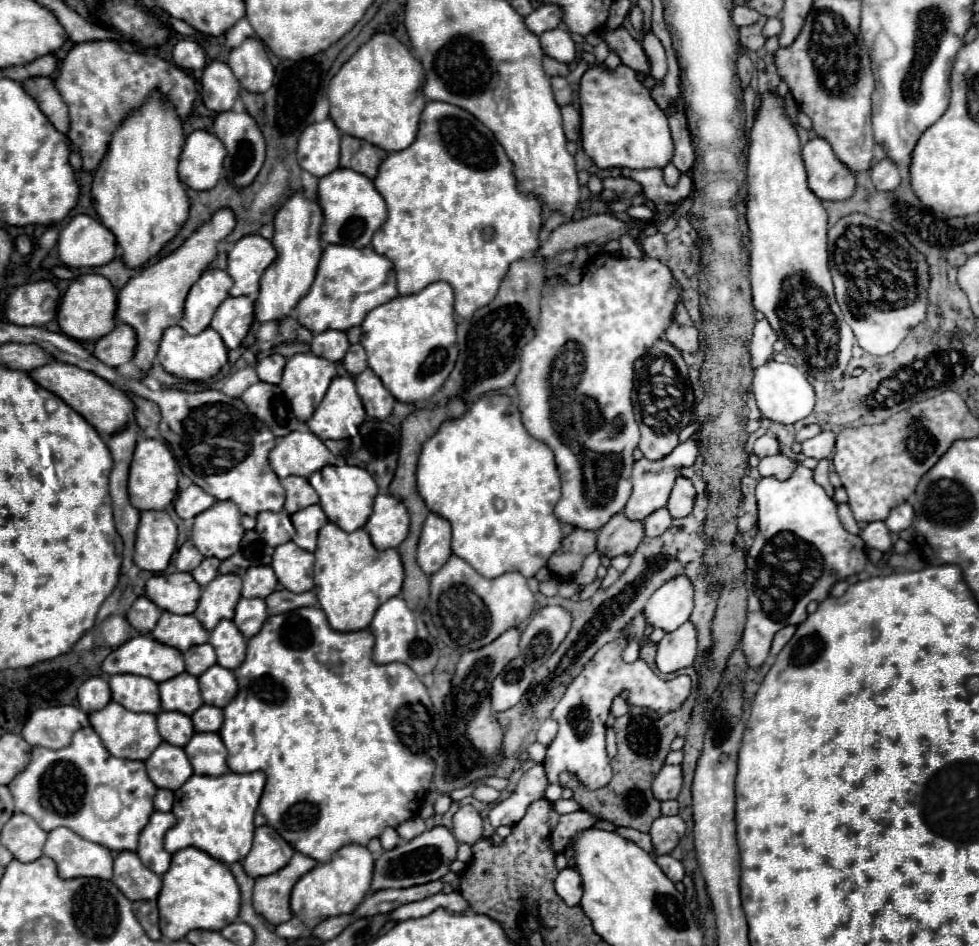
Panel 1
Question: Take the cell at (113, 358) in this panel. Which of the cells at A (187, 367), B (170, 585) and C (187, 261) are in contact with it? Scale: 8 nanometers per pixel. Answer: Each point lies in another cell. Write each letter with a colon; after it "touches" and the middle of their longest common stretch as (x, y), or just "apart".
A: apart
B: apart
C: touches (134, 335)

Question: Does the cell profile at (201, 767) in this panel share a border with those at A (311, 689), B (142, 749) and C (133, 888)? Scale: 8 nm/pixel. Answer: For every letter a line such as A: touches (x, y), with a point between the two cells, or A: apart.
A: touches (226, 751)
B: apart
C: apart

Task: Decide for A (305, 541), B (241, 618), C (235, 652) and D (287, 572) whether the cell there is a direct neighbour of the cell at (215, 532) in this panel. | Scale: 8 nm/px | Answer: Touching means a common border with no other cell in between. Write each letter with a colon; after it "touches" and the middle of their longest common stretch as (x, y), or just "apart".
A: apart
B: apart
C: apart
D: apart

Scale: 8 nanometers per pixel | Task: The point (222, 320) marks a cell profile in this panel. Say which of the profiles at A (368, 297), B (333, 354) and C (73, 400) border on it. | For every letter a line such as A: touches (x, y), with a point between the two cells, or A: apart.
A: apart
B: apart
C: apart

